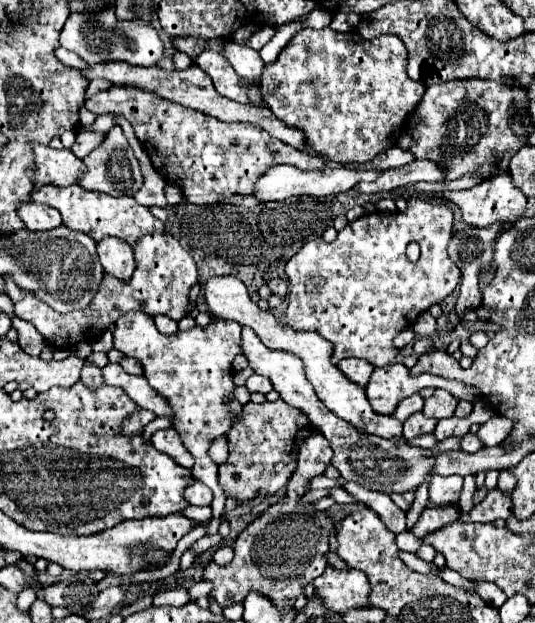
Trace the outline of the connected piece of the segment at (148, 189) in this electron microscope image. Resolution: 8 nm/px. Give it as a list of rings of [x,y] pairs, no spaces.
[[[118,116],[117,124],[122,128],[127,140],[140,162],[142,174],[144,176],[144,186],[136,192],[136,200],[144,206],[158,206],[158,208],[168,208],[168,202],[166,202],[166,196],[164,196],[164,186],[166,186],[166,180],[154,170],[151,164],[148,153],[139,140],[136,138],[134,130],[131,124],[122,116]]]

